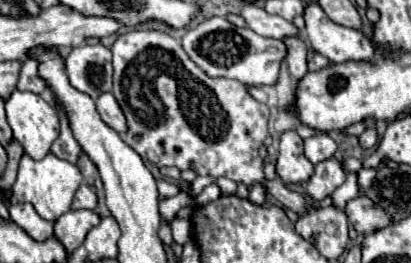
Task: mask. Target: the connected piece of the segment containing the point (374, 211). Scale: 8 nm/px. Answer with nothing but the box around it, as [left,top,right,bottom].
[344,195,394,233]

